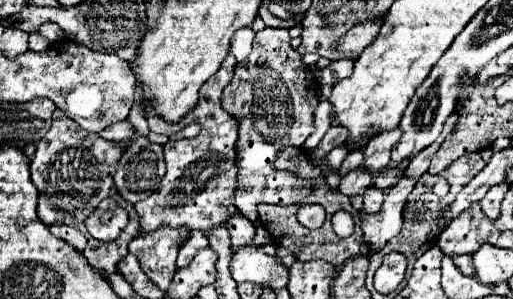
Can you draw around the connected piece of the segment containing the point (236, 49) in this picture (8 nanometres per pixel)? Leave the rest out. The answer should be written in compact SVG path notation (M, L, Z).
M241 28L235 32L233 42L231 42L231 54L235 56L237 62L245 60L251 54L251 44L253 44L255 32L251 28Z

